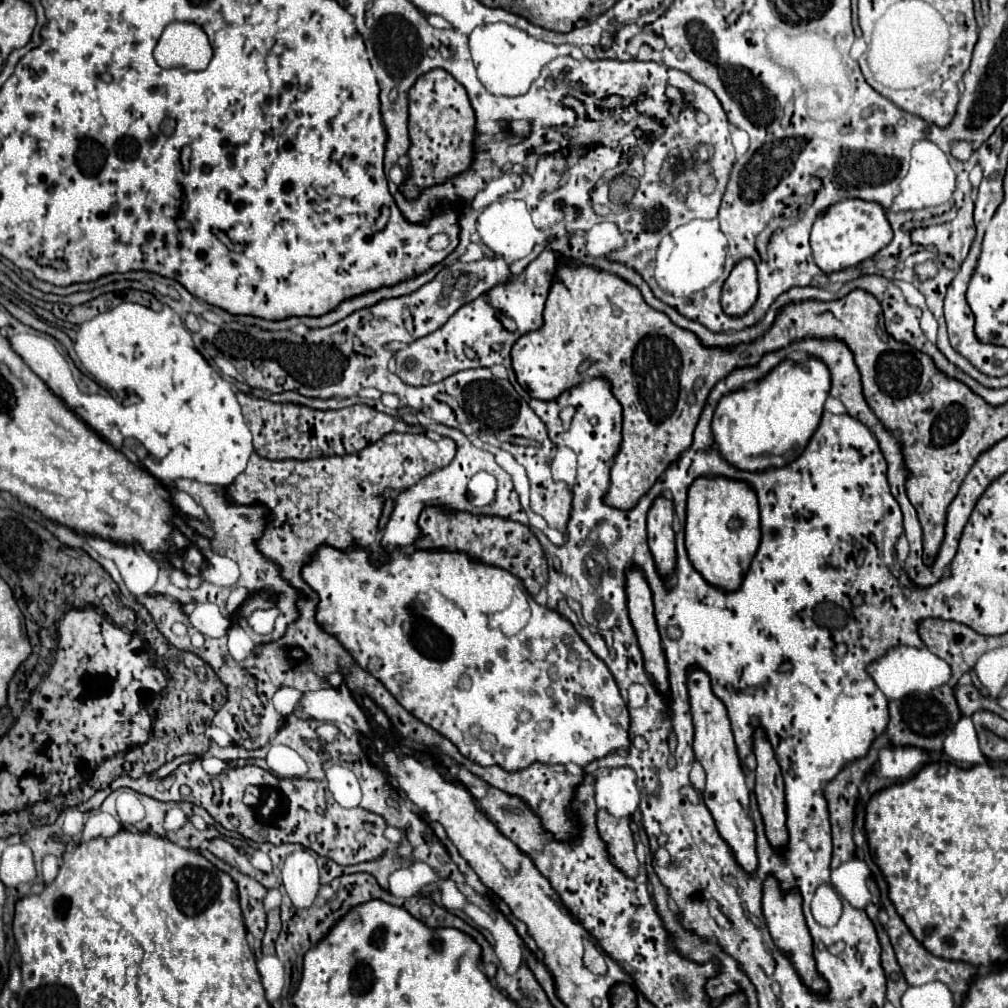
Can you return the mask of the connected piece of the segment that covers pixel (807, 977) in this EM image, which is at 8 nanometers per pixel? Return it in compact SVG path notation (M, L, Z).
M768 877L764 881L764 899L762 899L762 909L764 909L764 917L770 929L770 935L774 939L774 943L790 957L790 961L794 963L798 975L804 979L804 983L812 989L812 991L826 991L826 981L816 973L816 963L812 957L812 939L810 933L806 929L806 921L802 917L802 899L796 891L782 895L780 887L776 883L776 879Z

